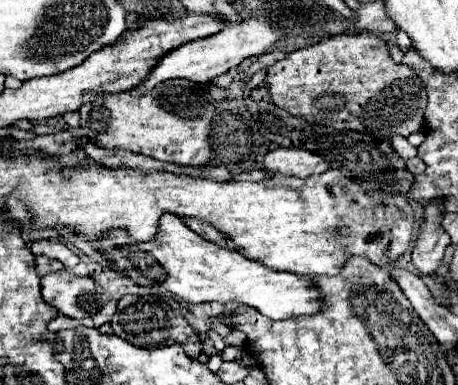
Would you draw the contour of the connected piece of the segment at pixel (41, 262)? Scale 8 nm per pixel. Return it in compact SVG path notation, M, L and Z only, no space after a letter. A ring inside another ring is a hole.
M35 257L35 269L37 269L37 273L43 277L43 275L47 275L47 273L51 273L51 271L59 271L59 269L65 269L59 261L55 261L55 259L49 259L49 257Z

